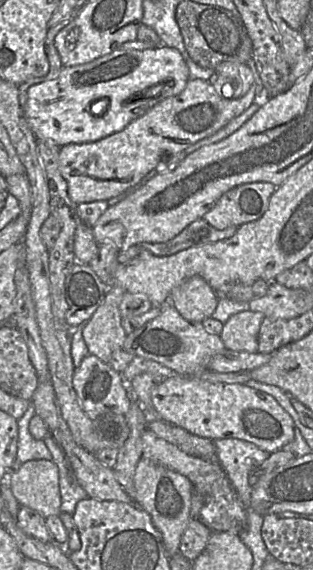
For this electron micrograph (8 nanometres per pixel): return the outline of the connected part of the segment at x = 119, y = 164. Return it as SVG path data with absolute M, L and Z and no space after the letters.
M190 78L179 95L159 102L122 131L95 142L60 147L59 170L67 182L68 197L78 205L107 201L120 195L156 169L163 158L211 136L243 113L253 103L256 91L254 82L244 96L225 99L216 93L209 81Z

